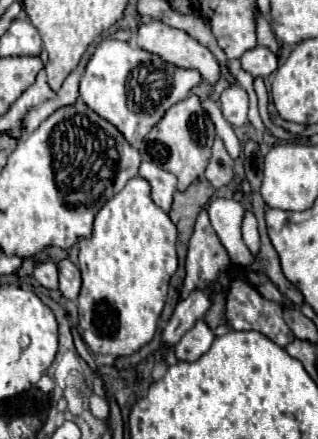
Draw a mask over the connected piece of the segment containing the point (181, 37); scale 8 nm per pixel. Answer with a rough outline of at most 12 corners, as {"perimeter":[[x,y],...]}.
{"perimeter":[[162,21],[142,23],[136,45],[162,61],[196,69],[216,85],[208,47]]}

